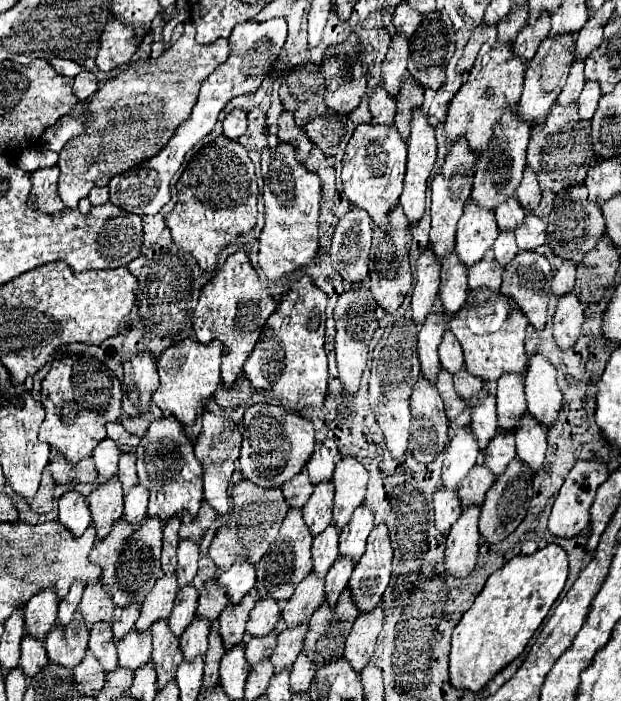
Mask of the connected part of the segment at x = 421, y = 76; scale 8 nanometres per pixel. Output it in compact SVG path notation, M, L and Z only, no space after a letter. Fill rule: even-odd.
M432 11L428 15L422 15L422 23L416 29L416 33L410 37L410 57L408 57L408 73L426 87L432 89L440 89L446 81L444 75L444 67L448 63L448 59L454 55L454 29L452 23L448 19L448 15L440 13L440 11Z

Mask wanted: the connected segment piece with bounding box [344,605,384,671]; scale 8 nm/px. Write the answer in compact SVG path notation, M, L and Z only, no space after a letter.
M376 605L372 611L362 611L360 617L356 619L344 649L344 657L352 663L356 671L362 671L370 661L374 653L374 643L378 639L378 633L382 631L382 625L384 625L382 605Z

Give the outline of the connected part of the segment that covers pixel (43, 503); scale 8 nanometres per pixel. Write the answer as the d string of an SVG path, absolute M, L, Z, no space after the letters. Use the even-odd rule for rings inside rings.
M46 469L42 473L42 483L40 483L40 489L36 493L36 497L30 501L30 509L36 511L36 513L50 513L52 509L52 491L54 491L54 479L52 479L52 473Z

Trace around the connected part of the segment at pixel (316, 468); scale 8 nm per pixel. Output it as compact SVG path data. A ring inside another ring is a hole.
M334 441L316 443L316 449L314 449L310 461L306 463L306 471L308 471L310 479L312 479L314 483L332 479L336 459L338 459L338 447L336 447Z

